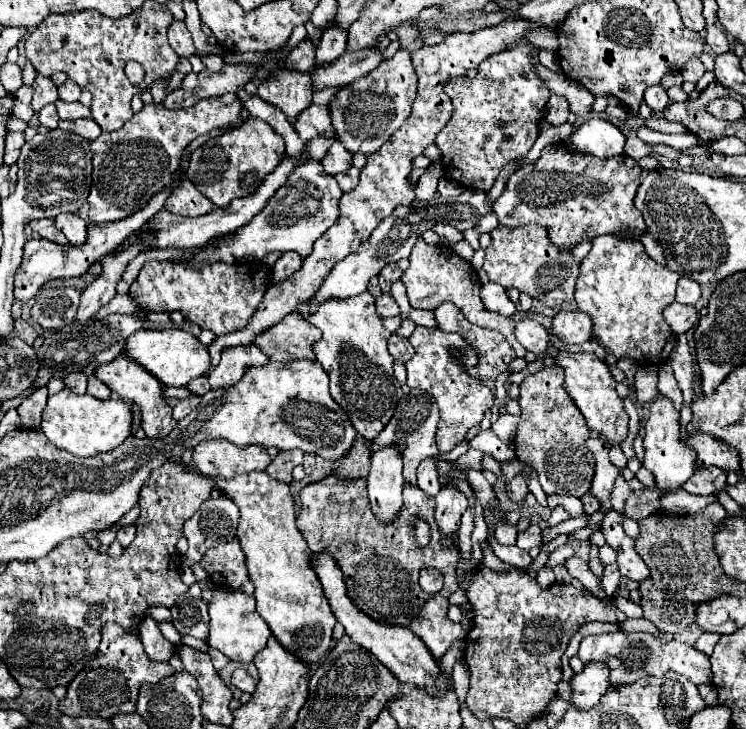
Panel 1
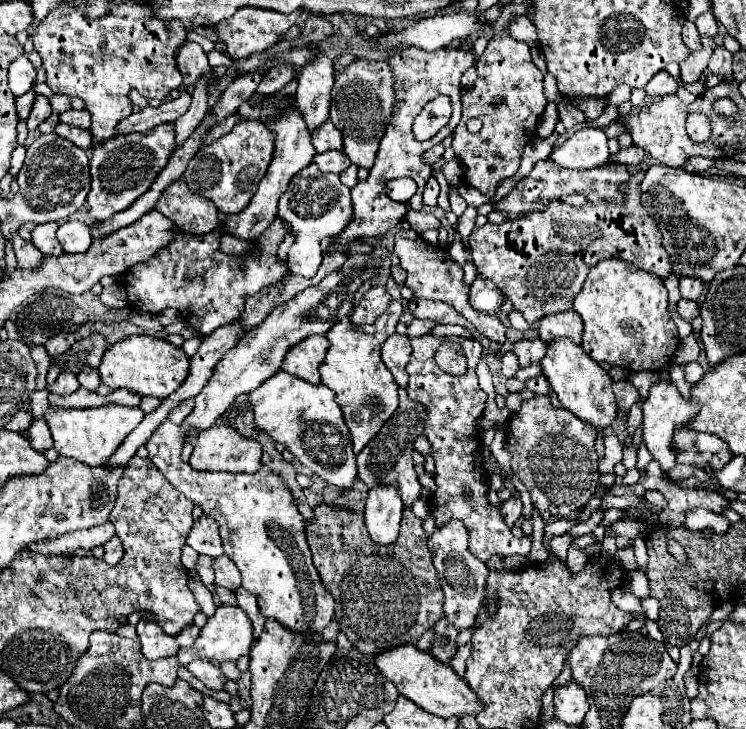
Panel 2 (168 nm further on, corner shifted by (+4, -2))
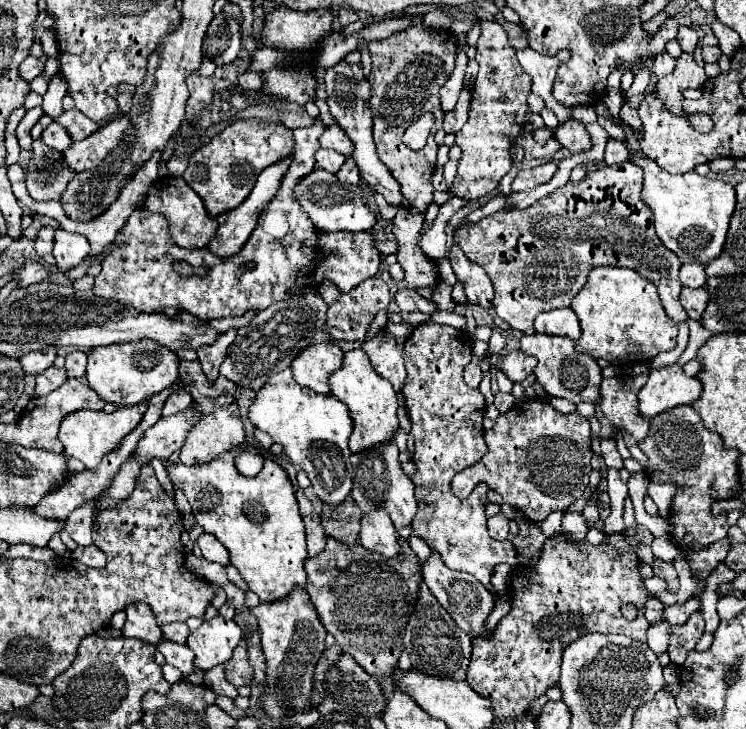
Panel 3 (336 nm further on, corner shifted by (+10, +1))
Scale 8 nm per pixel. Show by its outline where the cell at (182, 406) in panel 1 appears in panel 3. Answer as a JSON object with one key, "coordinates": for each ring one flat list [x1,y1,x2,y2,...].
{"coordinates":[[176,390,166,398,164,408,162,408,162,416,172,416,174,412,188,408,190,404,192,404,192,396,186,390]]}

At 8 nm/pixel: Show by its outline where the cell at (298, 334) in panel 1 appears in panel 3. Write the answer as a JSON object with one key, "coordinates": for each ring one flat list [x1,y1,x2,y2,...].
{"coordinates":[[324,342,310,346,298,354,292,362,294,380,300,386,312,388,318,394,332,394,328,388,328,376,342,368,344,352,338,344]]}

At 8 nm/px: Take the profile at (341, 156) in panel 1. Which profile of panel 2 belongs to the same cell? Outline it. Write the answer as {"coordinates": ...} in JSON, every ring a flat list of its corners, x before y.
{"coordinates":[[342,151,318,153,314,157,314,161,324,173,342,173,342,171,346,171,350,167,350,159,346,159,346,155]]}

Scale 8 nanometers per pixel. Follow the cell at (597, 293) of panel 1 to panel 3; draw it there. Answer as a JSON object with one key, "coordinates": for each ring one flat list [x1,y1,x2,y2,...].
{"coordinates":[[598,266,590,272,586,286,572,300,582,336,576,342,576,352,584,352,608,360,610,364,648,362,664,350,676,346,678,324,666,316,656,286,630,268]]}

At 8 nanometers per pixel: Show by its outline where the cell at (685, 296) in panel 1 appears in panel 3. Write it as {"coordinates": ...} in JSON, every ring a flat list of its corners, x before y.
{"coordinates":[[692,262,692,264,682,264,680,268,680,282,682,286,688,288,700,288,706,284,706,272,704,266,700,262]]}

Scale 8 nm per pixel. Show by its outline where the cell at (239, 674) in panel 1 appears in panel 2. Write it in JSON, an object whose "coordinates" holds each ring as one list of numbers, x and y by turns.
{"coordinates":[[192,661,190,665,188,665,188,669,190,669,190,673,194,675,194,677,198,677,204,685,206,685,206,689,210,689,210,691,220,691,220,689,224,689,224,685,226,685,226,677,222,675,222,671,220,671,220,667,216,667,214,663,210,663,210,661]]}

